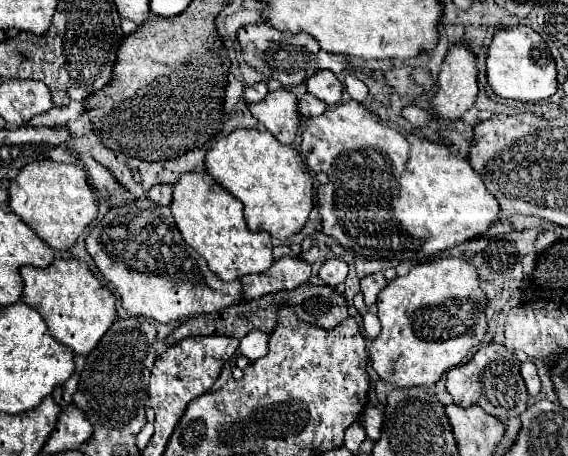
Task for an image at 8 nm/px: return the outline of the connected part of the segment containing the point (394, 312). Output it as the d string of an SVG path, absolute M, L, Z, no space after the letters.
M444 258L430 264L414 266L406 276L398 276L378 294L378 318L382 324L382 332L370 344L370 360L372 368L380 376L380 380L396 386L396 388L416 388L416 386L432 386L442 374L454 366L458 366L464 356L480 344L486 334L486 296L480 290L478 274L472 264L466 264L460 258Z

